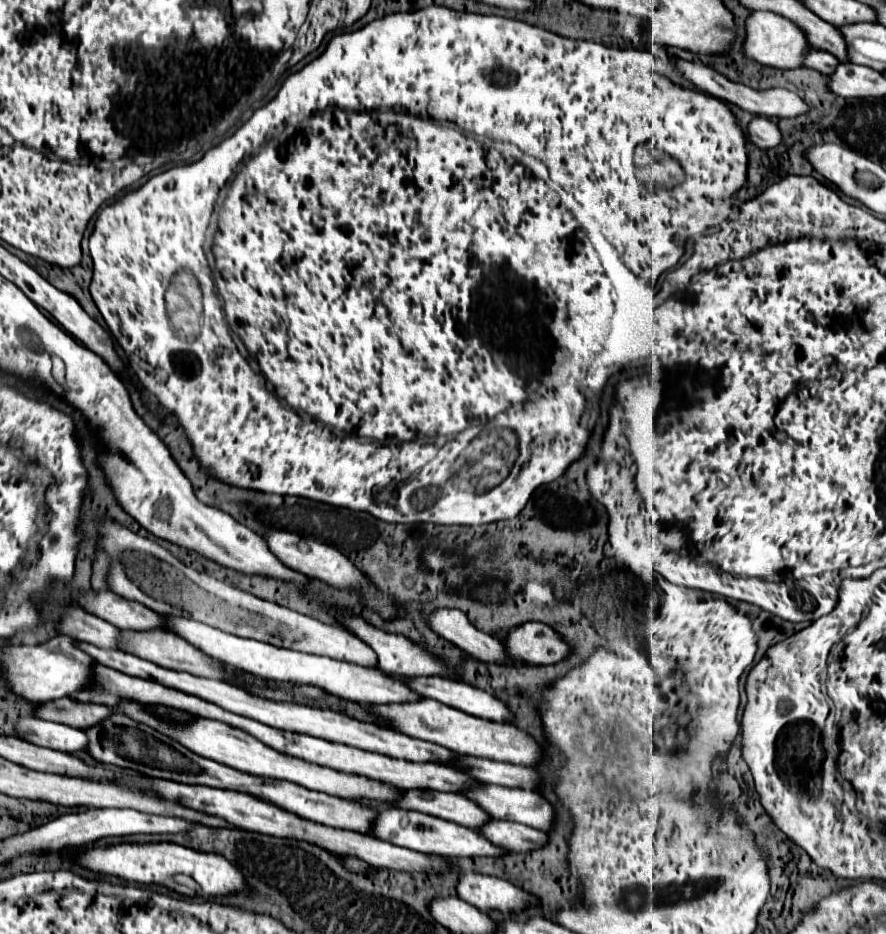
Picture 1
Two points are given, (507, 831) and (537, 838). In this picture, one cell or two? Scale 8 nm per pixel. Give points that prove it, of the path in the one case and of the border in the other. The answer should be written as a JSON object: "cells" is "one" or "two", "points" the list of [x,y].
{"cells":"one","points":[[522,830]]}

